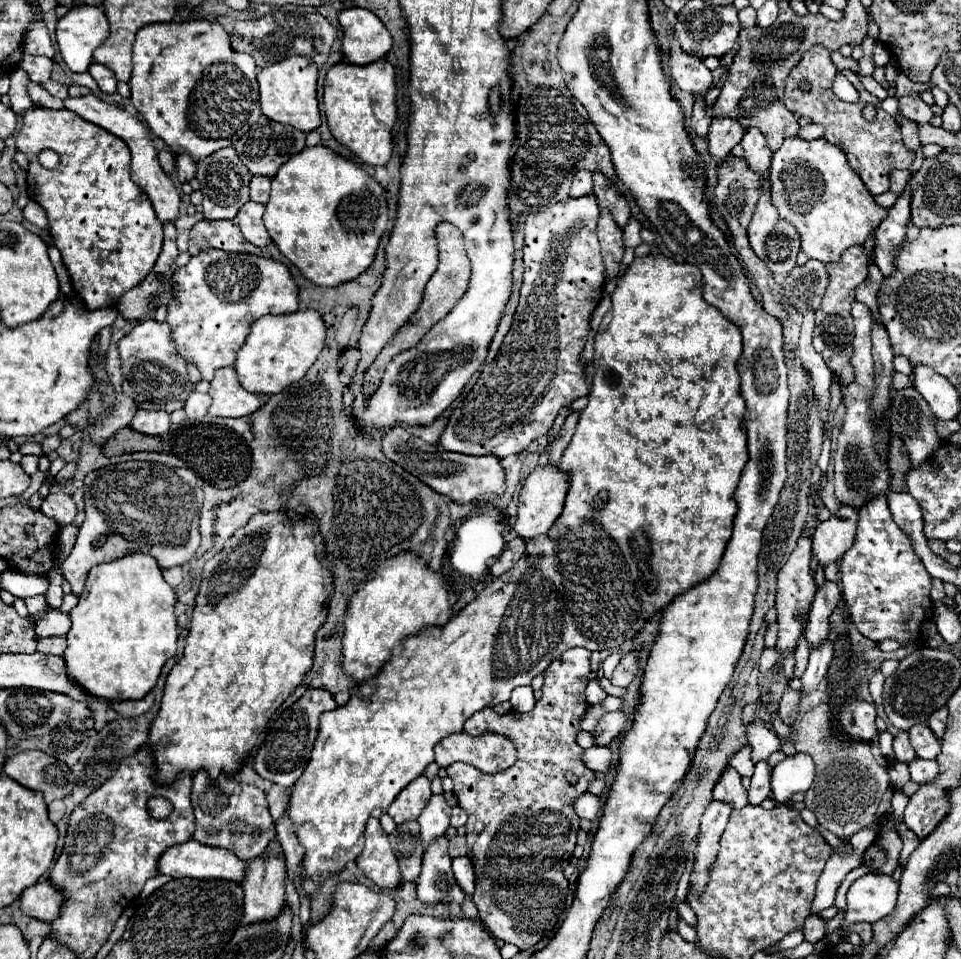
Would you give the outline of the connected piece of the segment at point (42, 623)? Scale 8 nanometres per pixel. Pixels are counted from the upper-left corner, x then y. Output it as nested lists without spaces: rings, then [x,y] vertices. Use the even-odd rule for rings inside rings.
[[[39,598],[25,600],[29,616],[35,618],[35,634],[37,638],[49,636],[65,636],[69,632],[69,616],[61,610],[39,610]]]

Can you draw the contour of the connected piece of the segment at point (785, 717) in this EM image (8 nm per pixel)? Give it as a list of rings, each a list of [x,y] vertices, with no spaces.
[[[791,688],[785,690],[785,694],[783,694],[781,702],[779,702],[779,718],[783,720],[785,726],[793,726],[793,722],[797,720],[799,700],[801,700],[801,692],[795,692]]]

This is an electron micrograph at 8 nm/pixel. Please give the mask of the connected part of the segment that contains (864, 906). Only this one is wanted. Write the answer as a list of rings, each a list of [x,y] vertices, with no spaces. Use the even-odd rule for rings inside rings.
[[[871,872],[871,874],[857,878],[847,892],[847,914],[845,914],[841,928],[845,930],[851,922],[871,922],[873,924],[873,922],[889,916],[895,910],[897,896],[899,896],[899,884],[887,874],[873,874]]]

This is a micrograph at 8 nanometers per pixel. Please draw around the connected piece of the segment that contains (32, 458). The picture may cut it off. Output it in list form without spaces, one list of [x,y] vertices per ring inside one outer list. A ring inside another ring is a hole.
[[[27,454],[27,456],[23,456],[23,460],[21,460],[21,468],[23,468],[29,476],[33,476],[33,474],[37,472],[39,458],[41,458],[41,456],[35,456],[35,454]]]

